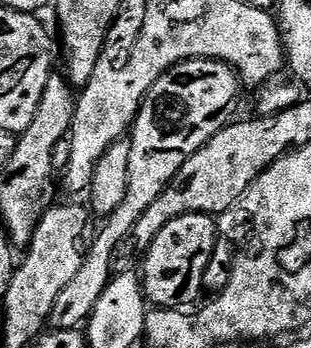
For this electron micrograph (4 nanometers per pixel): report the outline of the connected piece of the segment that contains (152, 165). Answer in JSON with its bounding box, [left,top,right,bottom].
[48,58,240,331]

